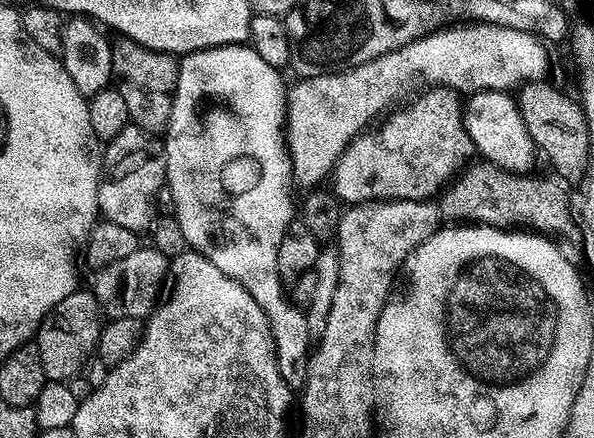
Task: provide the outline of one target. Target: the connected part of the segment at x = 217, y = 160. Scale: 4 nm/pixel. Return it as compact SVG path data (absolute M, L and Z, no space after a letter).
M249 44L210 46L204 50L192 50L190 54L182 55L179 62L179 79L175 85L175 99L171 109L171 119L167 121L165 131L165 153L167 155L167 181L165 185L173 192L173 201L176 205L174 217L181 224L181 232L185 232L188 247L208 258L219 269L219 273L240 282L249 292L249 296L253 296L253 300L257 300L257 304L263 309L271 325L271 335L275 341L275 355L277 356L281 376L288 386L299 388L307 381L308 354L313 339L308 333L306 313L300 307L292 304L286 295L281 296L283 282L276 268L277 244L281 244L281 236L285 236L285 228L289 228L289 224L297 214L297 198L295 202L297 183L295 173L291 167L291 154L287 151L285 137L288 87L283 86L283 78L279 74L282 73L276 67L265 64L265 60L261 60L261 56L257 56L257 52Z

